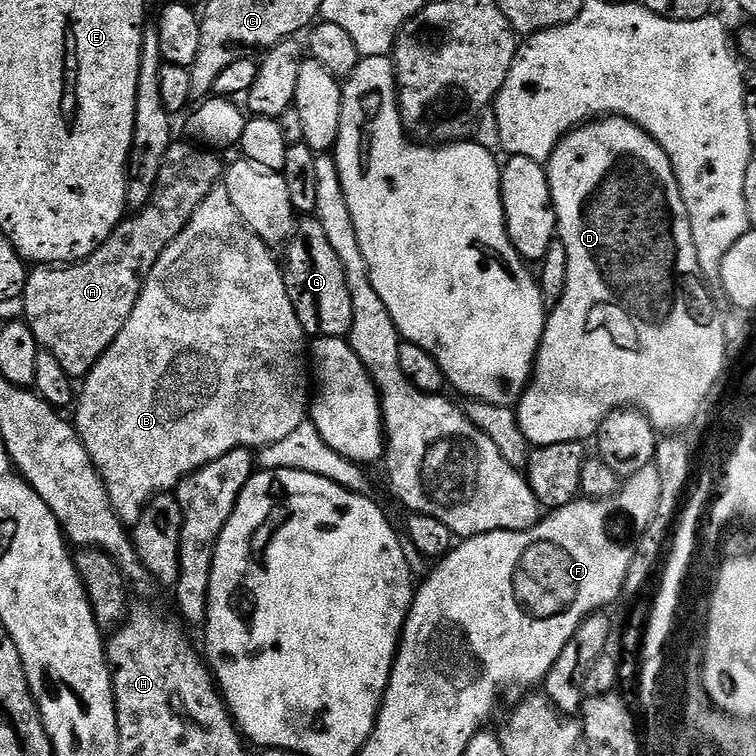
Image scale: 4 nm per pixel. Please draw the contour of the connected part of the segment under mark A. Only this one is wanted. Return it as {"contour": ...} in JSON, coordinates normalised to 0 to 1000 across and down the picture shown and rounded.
{"contour":[[[229,188],[214,209],[214,225],[209,225],[209,241],[204,246],[204,257],[193,272],[188,272],[173,284],[159,292],[156,300],[119,336],[112,344],[78,352],[48,352],[38,358],[37,372],[32,380],[29,403],[32,402],[30,422],[40,431],[45,447],[52,452],[57,464],[71,468],[82,489],[97,500],[110,500],[120,487],[135,474],[139,463],[148,456],[151,447],[167,431],[177,405],[190,382],[190,370],[196,360],[214,341],[214,336],[241,310],[241,304],[251,294],[257,278],[286,249],[299,226],[298,213],[284,206],[284,200],[255,188]]]}

